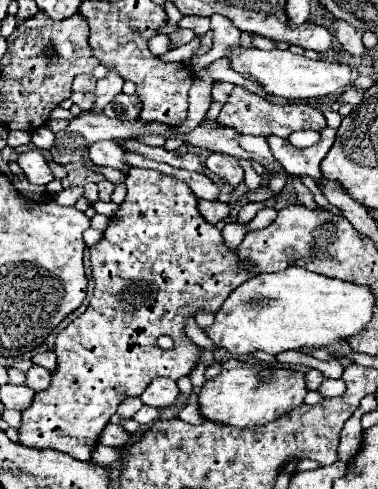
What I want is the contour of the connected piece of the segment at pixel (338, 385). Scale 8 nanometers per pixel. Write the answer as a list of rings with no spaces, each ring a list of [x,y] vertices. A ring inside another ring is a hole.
[[[337,378],[337,380],[325,380],[321,386],[319,386],[319,392],[323,396],[341,396],[345,392],[345,380],[343,378]]]

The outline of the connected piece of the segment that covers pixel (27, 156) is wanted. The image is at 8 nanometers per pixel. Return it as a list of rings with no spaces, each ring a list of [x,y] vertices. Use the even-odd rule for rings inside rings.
[[[31,150],[31,152],[25,152],[19,156],[17,164],[21,166],[21,170],[27,174],[29,182],[33,184],[49,184],[53,180],[53,174],[43,158],[43,154],[39,150]]]

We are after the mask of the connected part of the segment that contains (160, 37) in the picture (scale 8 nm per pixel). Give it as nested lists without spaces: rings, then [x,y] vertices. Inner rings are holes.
[[[157,34],[149,40],[149,50],[157,56],[163,56],[165,52],[169,52],[169,48],[171,48],[171,40],[167,34]]]

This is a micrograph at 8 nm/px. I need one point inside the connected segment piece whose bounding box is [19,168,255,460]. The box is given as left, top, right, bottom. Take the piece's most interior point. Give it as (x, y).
(159, 262)

